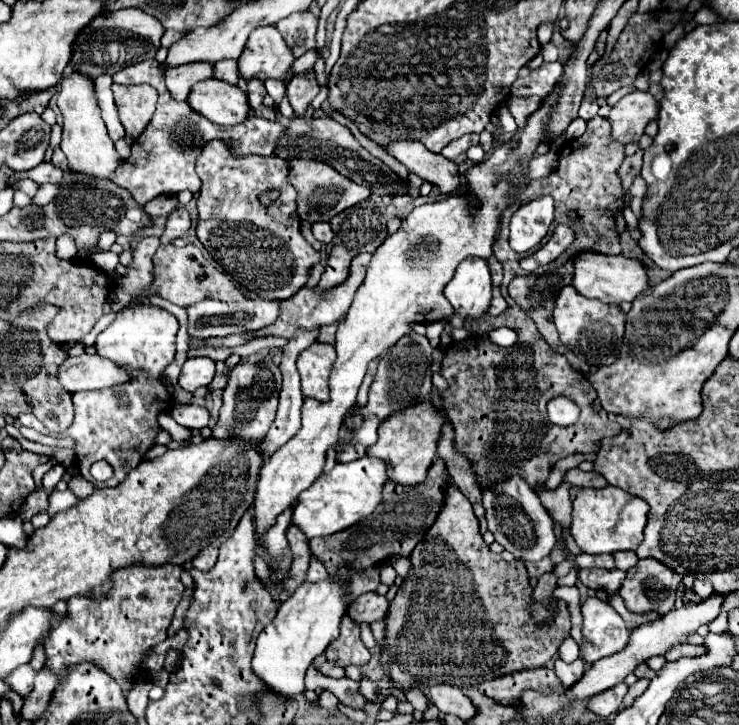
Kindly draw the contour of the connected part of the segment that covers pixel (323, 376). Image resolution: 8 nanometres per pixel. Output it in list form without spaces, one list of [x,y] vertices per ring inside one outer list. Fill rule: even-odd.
[[[315,342],[307,350],[303,350],[297,358],[297,370],[301,374],[303,394],[321,402],[329,398],[329,372],[335,362],[333,344]]]

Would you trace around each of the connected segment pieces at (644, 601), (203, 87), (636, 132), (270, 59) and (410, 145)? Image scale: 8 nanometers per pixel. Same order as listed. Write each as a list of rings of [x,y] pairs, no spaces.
[[[655,558],[639,560],[629,572],[619,590],[625,606],[633,612],[657,610],[667,614],[675,604],[675,590],[681,576]]]
[[[217,78],[195,84],[187,102],[191,102],[193,110],[199,110],[199,114],[221,126],[237,126],[245,122],[251,110],[243,88]]]
[[[631,92],[623,96],[609,112],[607,120],[611,124],[611,138],[629,144],[639,142],[645,126],[657,116],[657,102],[649,92]]]
[[[259,26],[249,34],[247,46],[243,54],[239,56],[239,72],[249,78],[285,78],[291,64],[293,56],[283,44],[283,38],[275,26]]]
[[[395,142],[383,146],[391,156],[395,156],[403,166],[407,166],[409,172],[421,176],[425,182],[439,188],[441,194],[461,194],[465,196],[465,190],[461,188],[459,180],[459,166],[451,160],[447,160],[441,154],[429,152],[421,142]]]

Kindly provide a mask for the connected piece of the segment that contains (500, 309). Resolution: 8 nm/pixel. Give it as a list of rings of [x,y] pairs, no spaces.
[[[495,288],[495,290],[493,290],[493,302],[491,302],[489,314],[491,314],[491,316],[499,316],[499,314],[503,314],[505,310],[507,310],[507,302],[505,302],[505,298],[501,296],[499,288]]]

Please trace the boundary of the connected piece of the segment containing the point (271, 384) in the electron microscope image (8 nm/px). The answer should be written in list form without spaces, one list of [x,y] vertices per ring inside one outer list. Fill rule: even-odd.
[[[263,360],[261,364],[255,362],[241,362],[237,364],[227,380],[223,390],[223,406],[219,414],[219,422],[213,430],[215,438],[241,438],[257,444],[259,438],[267,434],[271,422],[275,418],[275,410],[279,406],[279,390],[281,390],[281,372],[273,360]]]

